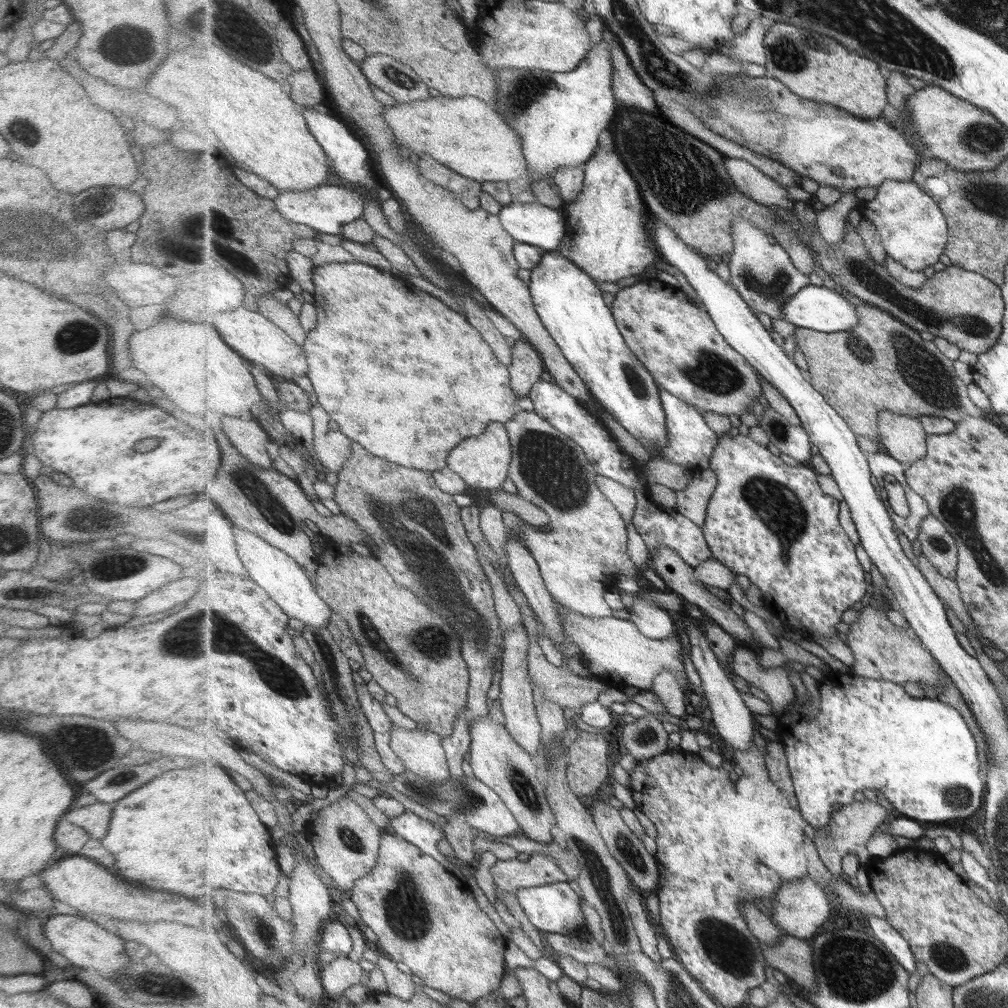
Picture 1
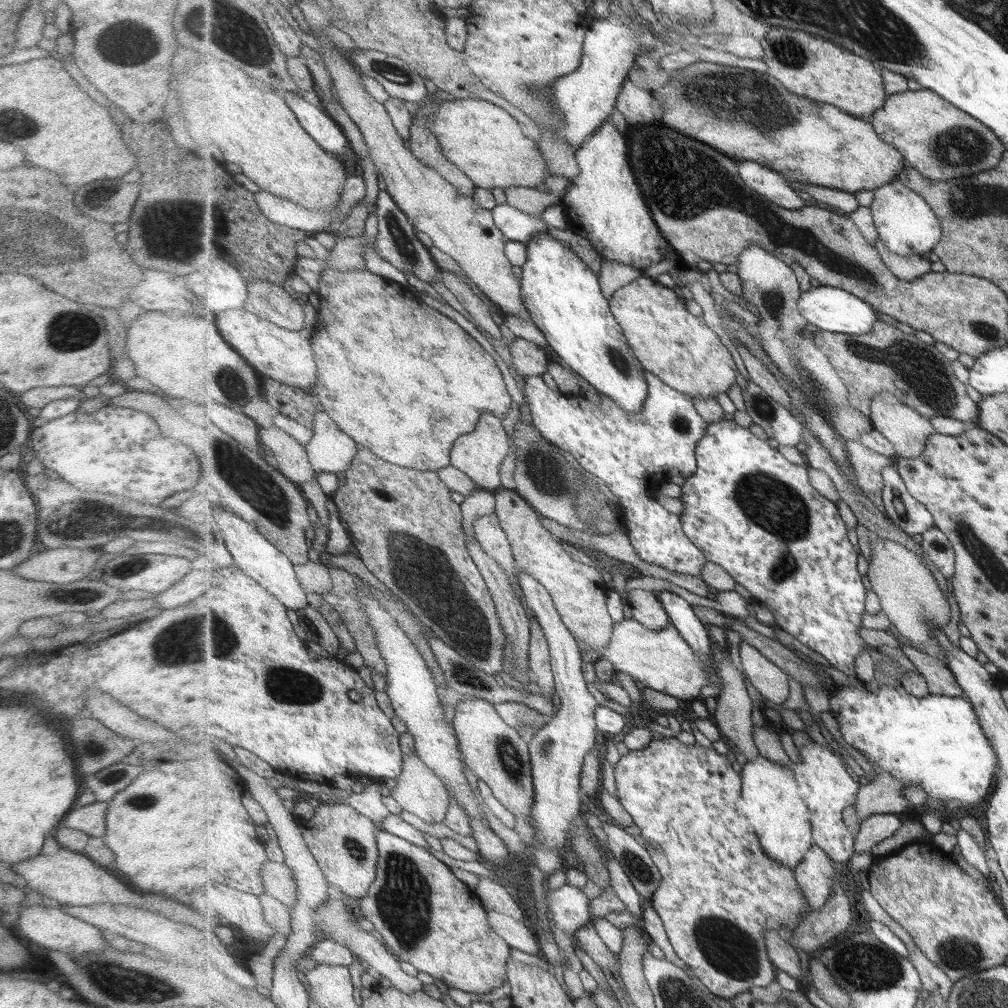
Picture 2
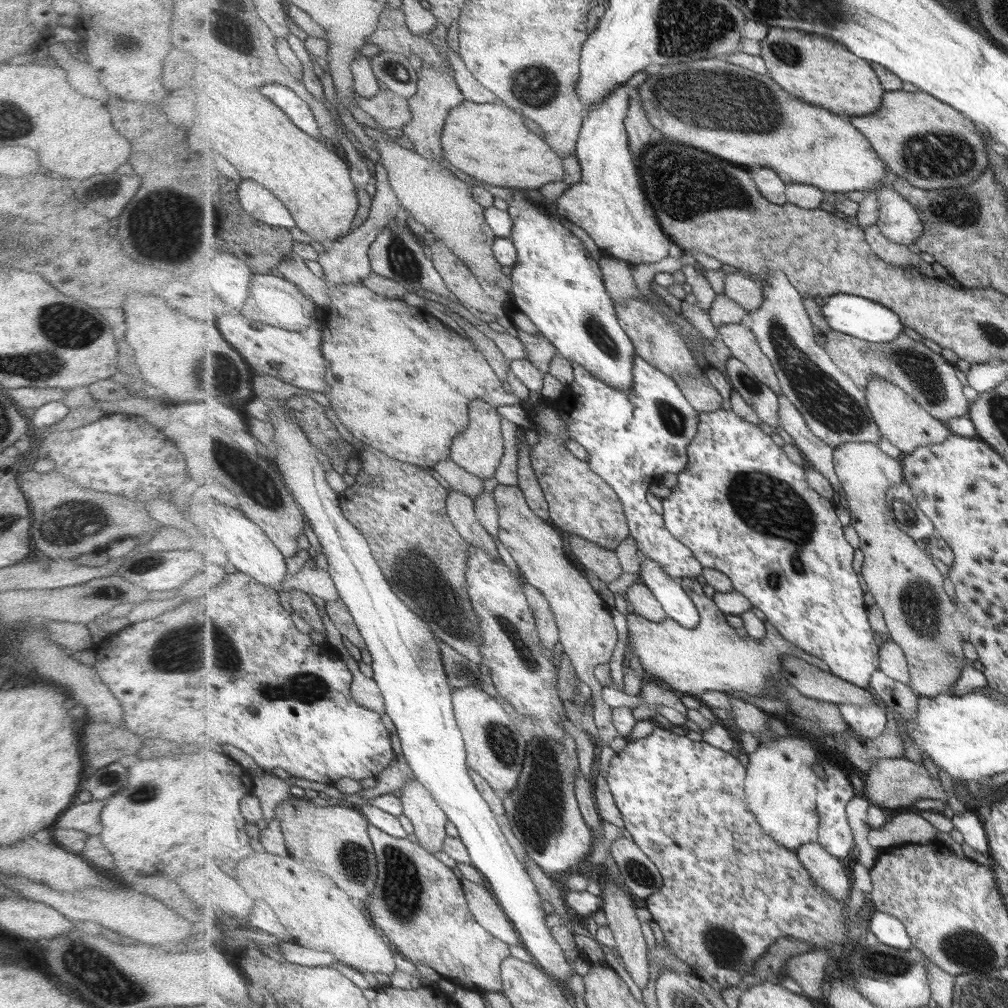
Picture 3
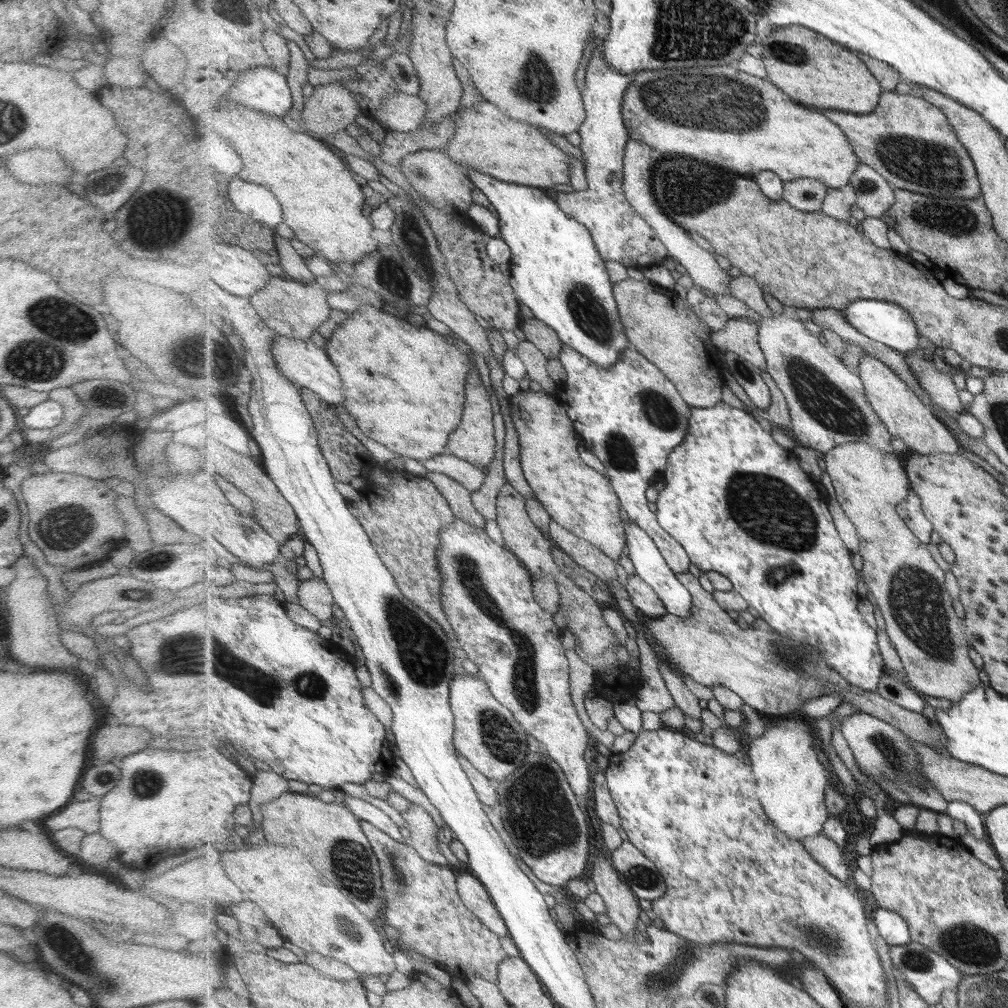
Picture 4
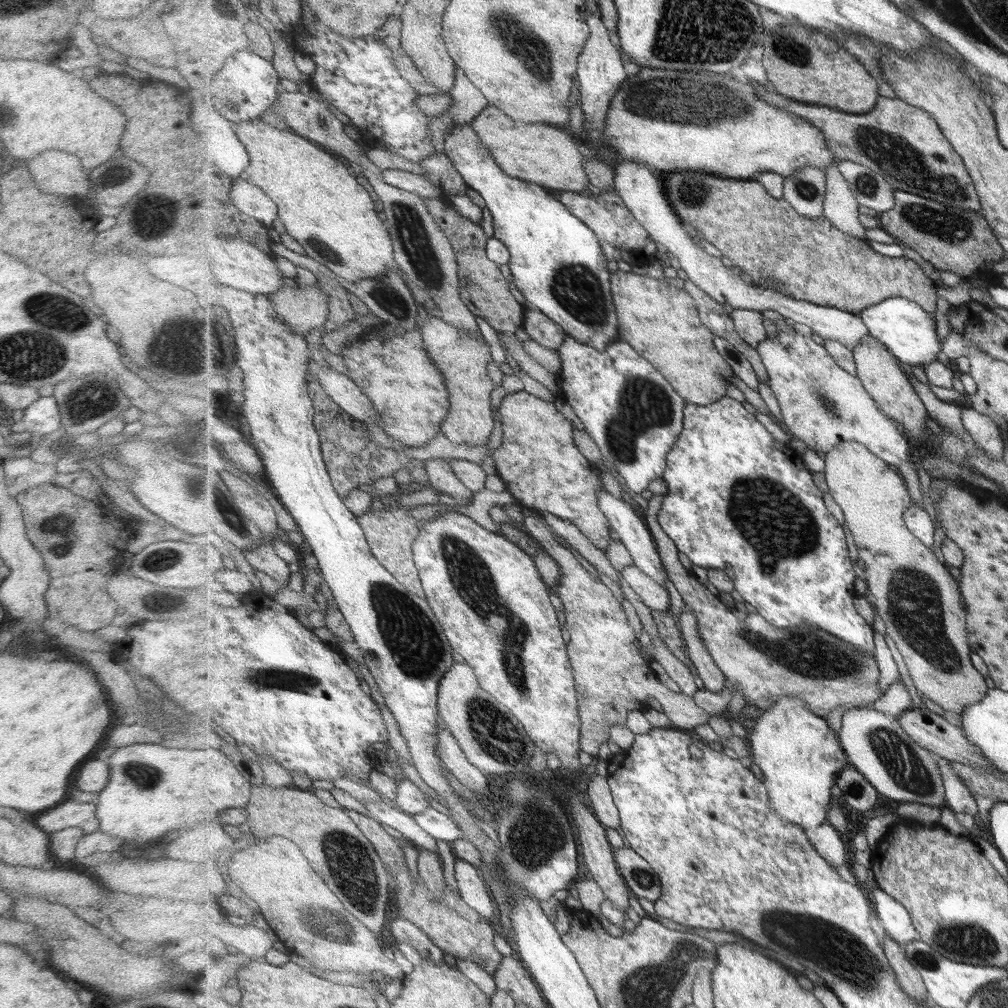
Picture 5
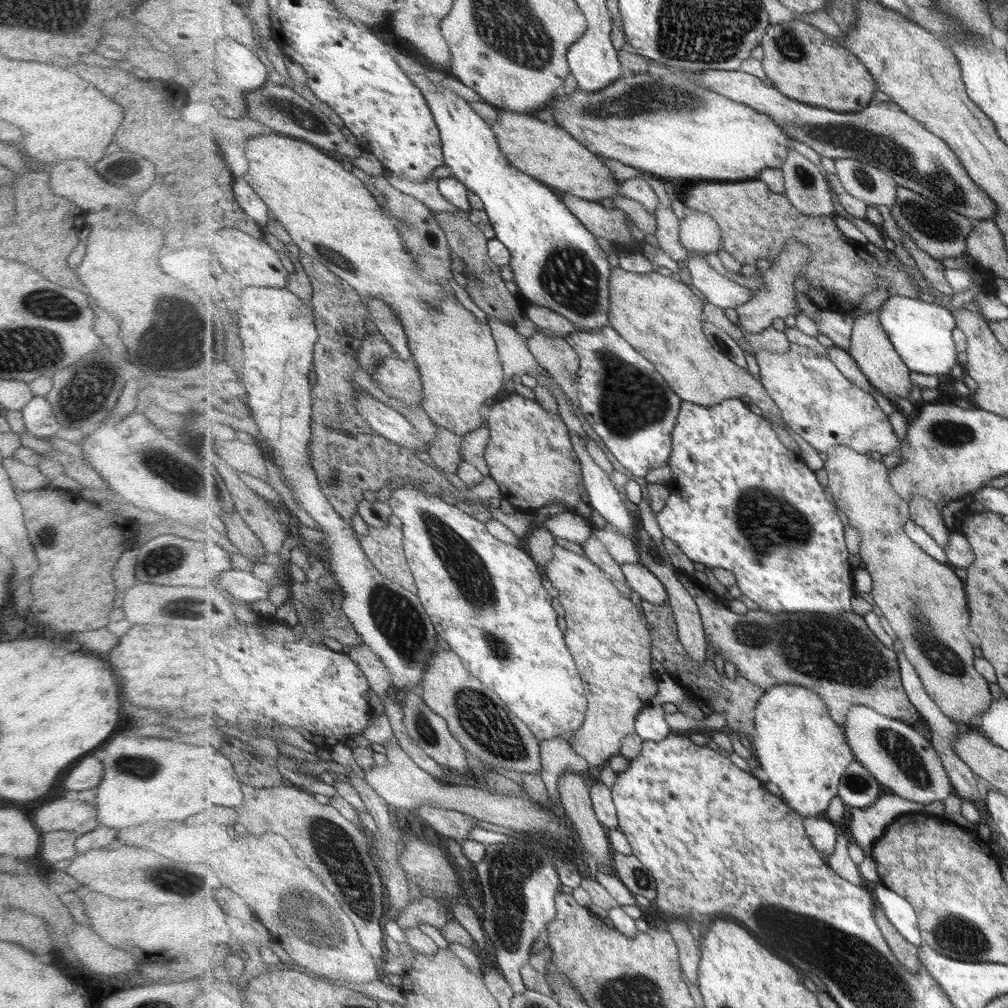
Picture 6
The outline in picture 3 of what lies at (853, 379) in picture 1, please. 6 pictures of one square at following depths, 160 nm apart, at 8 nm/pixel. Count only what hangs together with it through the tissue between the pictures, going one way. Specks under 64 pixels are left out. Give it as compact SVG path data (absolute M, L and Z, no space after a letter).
M833 330L824 336L825 349L831 358L864 391L873 377L886 378L903 387L917 404L941 422L947 424L952 418L968 417L972 404L964 393L965 387L957 378L957 367L942 353L933 352L931 348L927 348L922 342L915 342L907 334L901 334L899 339L889 343L871 343Z

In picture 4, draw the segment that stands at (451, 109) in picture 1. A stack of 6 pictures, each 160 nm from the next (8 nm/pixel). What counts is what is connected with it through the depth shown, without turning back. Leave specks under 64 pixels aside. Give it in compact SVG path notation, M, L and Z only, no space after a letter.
M487 100L477 106L459 109L454 139L440 152L463 168L471 167L503 182L542 189L554 188L557 184L571 184L571 156L553 146L553 142L543 136L541 130L533 128L531 124L511 120L509 116Z

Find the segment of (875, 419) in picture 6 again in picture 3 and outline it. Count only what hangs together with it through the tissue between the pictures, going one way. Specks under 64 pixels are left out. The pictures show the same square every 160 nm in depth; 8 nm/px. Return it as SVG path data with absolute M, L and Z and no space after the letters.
M767 268L767 273L763 277L760 279L765 301L761 308L749 315L752 320L750 330L757 336L762 351L774 364L784 396L803 415L810 431L831 448L836 449L839 445L847 442L879 444L882 430L868 406L866 391L857 386L854 379L838 367L838 363L831 358L827 349L821 348L819 342L815 340L815 326L807 314L807 308L803 304L803 298L801 298L802 295L798 288L791 283L791 280L787 279L787 275L783 271L777 271L775 268Z

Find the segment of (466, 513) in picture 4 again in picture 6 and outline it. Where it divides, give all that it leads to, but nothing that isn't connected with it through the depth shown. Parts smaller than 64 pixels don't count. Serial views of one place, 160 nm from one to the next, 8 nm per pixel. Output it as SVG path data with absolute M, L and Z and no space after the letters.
M443 425L436 426L436 435L430 448L430 456L436 466L446 473L455 473L464 461L462 453L463 435L456 435Z

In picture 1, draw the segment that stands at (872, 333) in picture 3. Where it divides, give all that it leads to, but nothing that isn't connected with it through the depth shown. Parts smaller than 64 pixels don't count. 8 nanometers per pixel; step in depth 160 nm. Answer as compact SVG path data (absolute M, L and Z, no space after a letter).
M809 285L805 286L783 307L783 315L785 320L793 324L795 328L817 330L826 334L853 331L860 323L855 302L827 286Z

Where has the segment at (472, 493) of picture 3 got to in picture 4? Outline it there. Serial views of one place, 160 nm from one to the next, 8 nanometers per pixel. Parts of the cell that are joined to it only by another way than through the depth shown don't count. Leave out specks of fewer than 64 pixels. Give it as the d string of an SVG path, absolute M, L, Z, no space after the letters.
M445 452L430 459L418 461L429 473L443 473L460 482L467 490L475 492L486 481L485 472L482 468L473 466L462 458Z

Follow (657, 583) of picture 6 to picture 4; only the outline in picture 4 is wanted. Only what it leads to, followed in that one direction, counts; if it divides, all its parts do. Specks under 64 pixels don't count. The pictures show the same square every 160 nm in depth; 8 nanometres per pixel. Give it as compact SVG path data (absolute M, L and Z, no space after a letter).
M637 573L628 576L626 589L643 615L654 619L669 614L663 599Z

